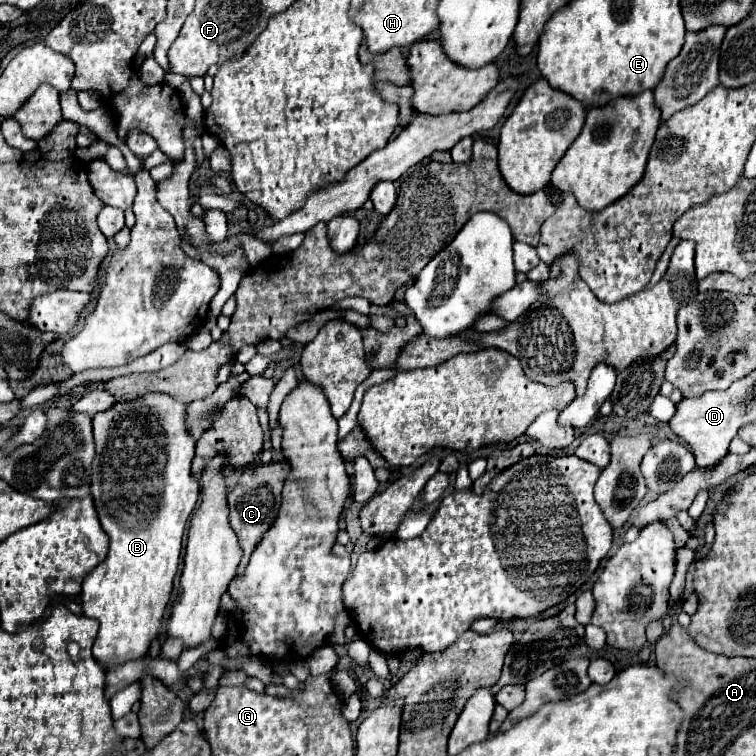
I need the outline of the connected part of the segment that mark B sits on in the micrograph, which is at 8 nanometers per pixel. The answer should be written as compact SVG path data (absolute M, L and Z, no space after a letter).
M149 393L149 395L139 395L133 399L121 399L117 401L113 407L109 407L107 411L95 413L93 417L93 437L95 437L95 459L93 459L93 475L91 475L91 497L95 501L95 509L101 521L103 531L109 535L109 553L107 559L103 563L99 563L85 579L83 579L83 591L81 591L81 601L83 601L83 613L87 617L93 617L99 621L99 635L93 643L93 657L101 663L101 667L111 667L117 663L123 663L127 659L139 659L147 653L149 643L153 637L159 635L159 627L161 627L161 617L165 613L165 607L169 603L171 597L171 589L173 589L173 577L177 573L177 565L179 565L179 555L181 555L181 543L183 543L183 533L185 533L185 525L189 515L193 513L197 499L199 499L199 481L193 479L191 475L191 461L195 455L195 441L191 439L189 431L187 431L187 403L179 403L179 399L173 399L173 395L161 395L161 393Z

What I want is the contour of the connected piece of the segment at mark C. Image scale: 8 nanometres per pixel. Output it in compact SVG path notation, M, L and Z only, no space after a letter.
M289 463L257 465L257 467L251 467L251 469L245 469L239 483L229 493L229 499L227 499L229 501L229 525L237 533L239 545L243 549L243 559L239 563L237 577L241 577L245 573L251 551L257 547L257 543L263 539L265 531L269 531L273 521L277 519L277 509L281 505L281 491L283 491L283 485L285 485L285 479L289 477L289 473L291 473Z

